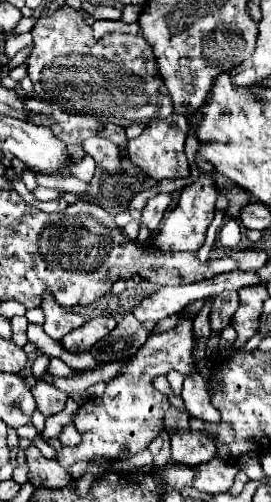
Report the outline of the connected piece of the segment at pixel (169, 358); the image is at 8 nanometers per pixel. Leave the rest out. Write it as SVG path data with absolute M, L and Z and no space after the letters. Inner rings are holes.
M181 317L181 323L175 325L169 331L155 333L147 339L145 347L139 349L119 371L117 377L113 377L107 383L107 389L101 397L87 399L79 413L75 415L73 423L77 431L81 433L81 443L77 447L61 447L55 453L55 459L69 467L77 461L85 461L91 457L105 457L105 459L129 459L137 451L149 447L149 443L163 431L163 415L169 409L167 397L153 389L151 381L153 377L161 373L169 373L171 369L177 369L181 373L193 373L195 365L191 361L193 351L193 319Z

